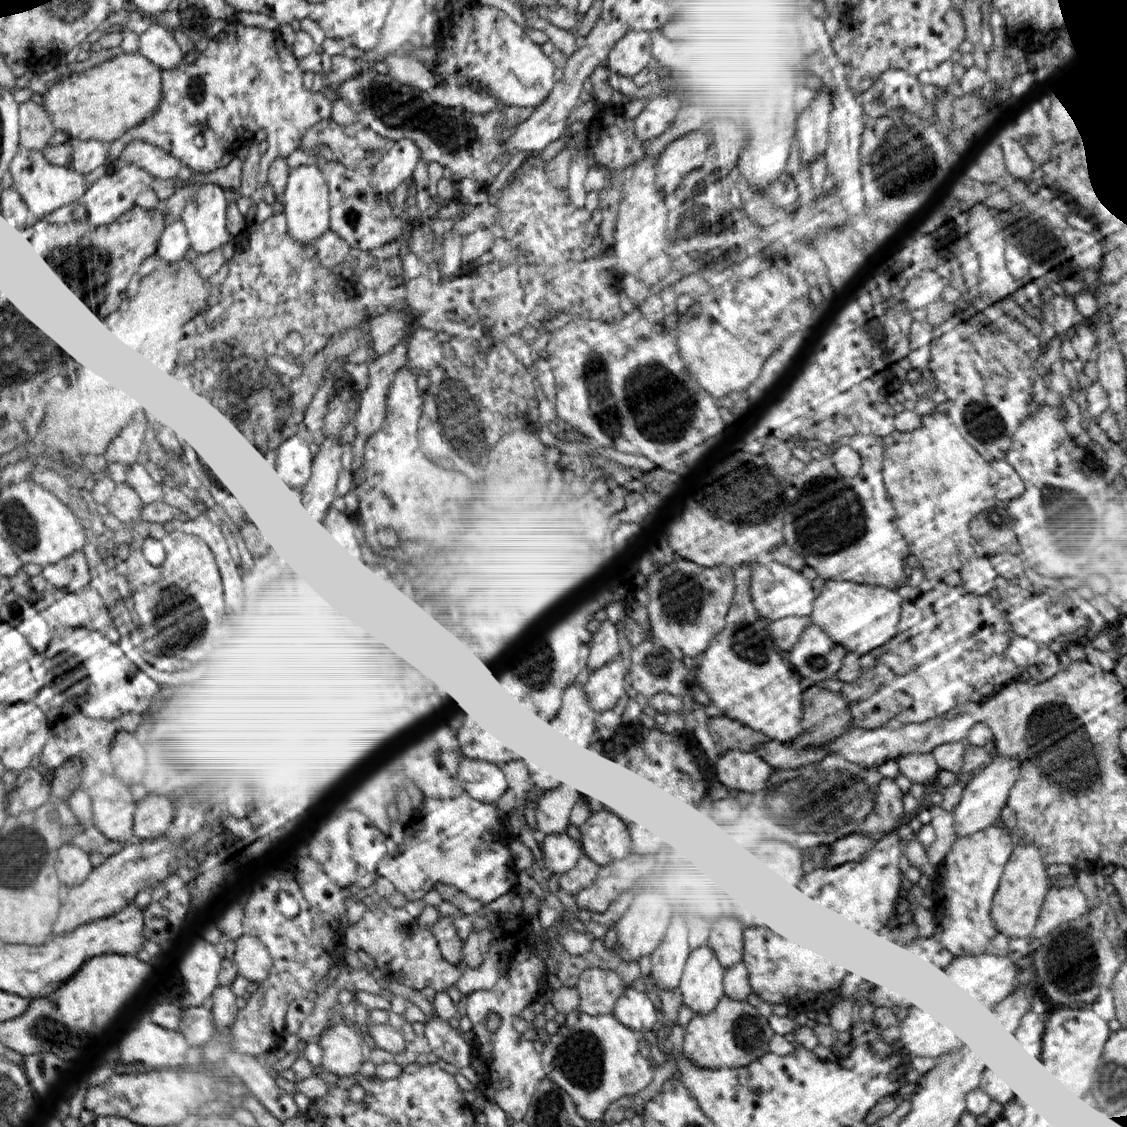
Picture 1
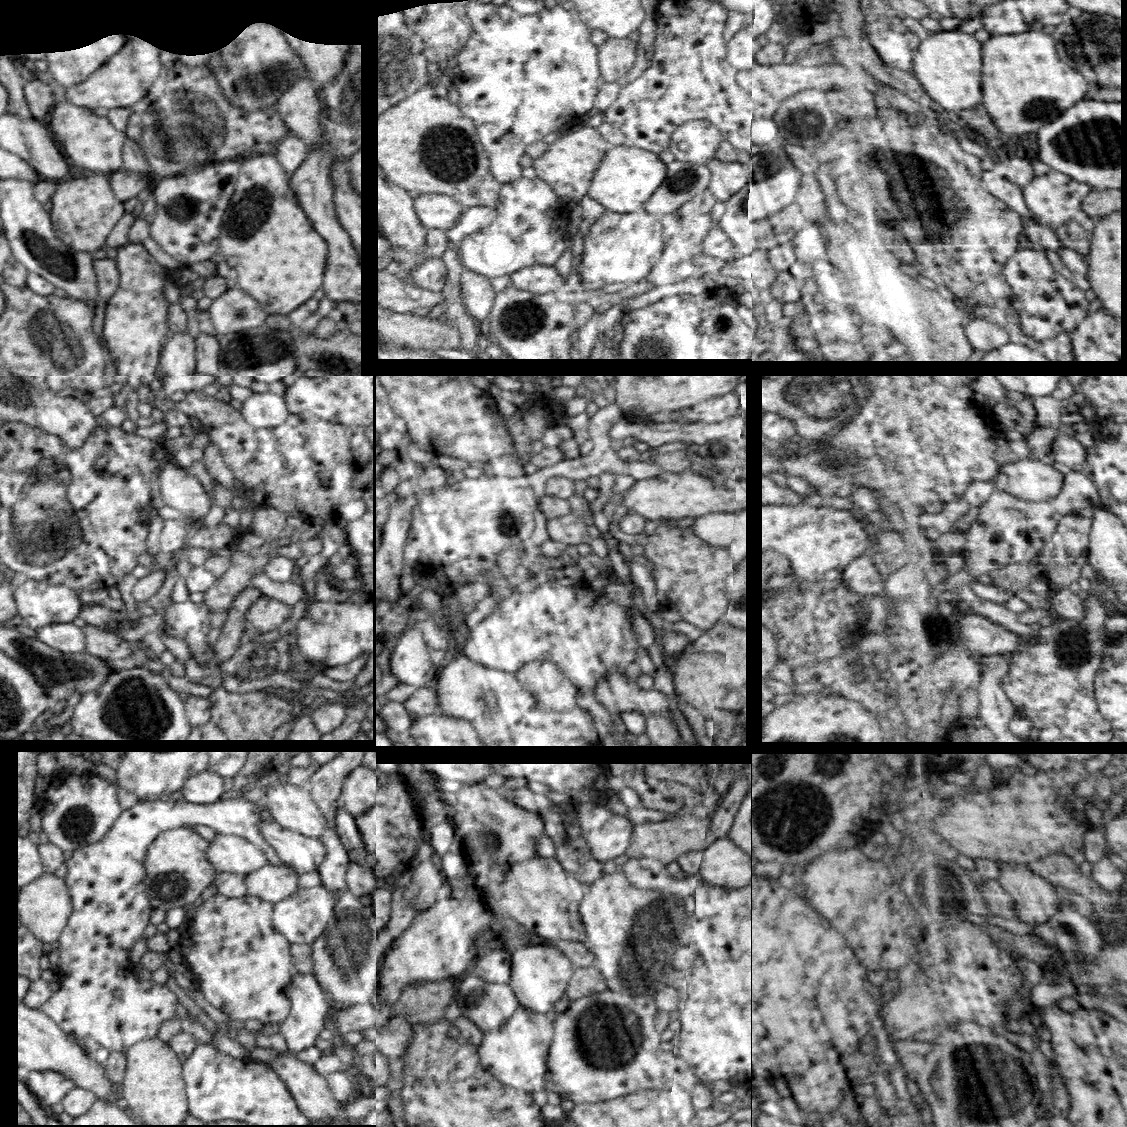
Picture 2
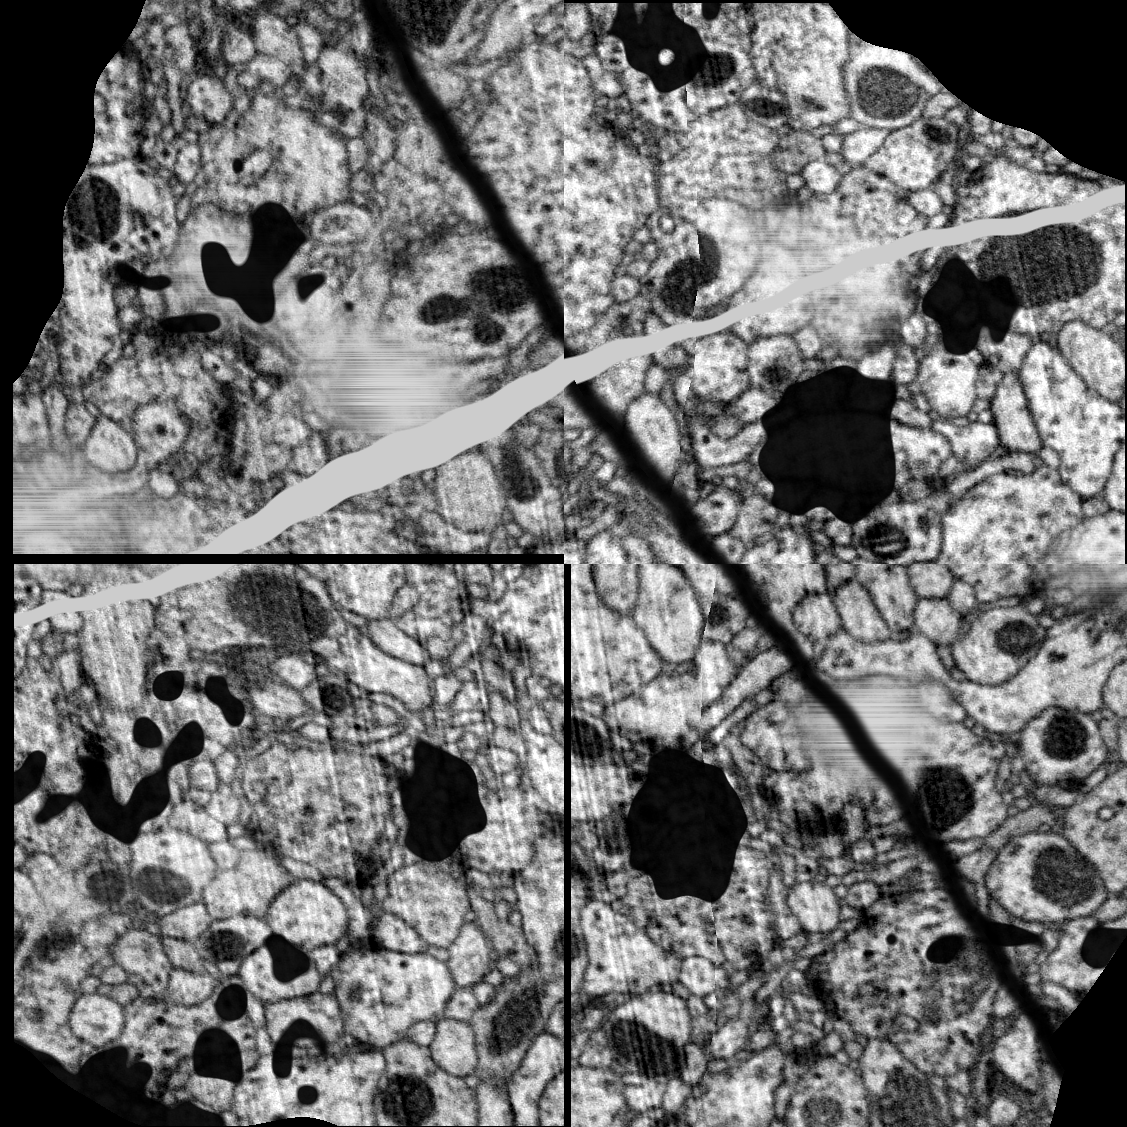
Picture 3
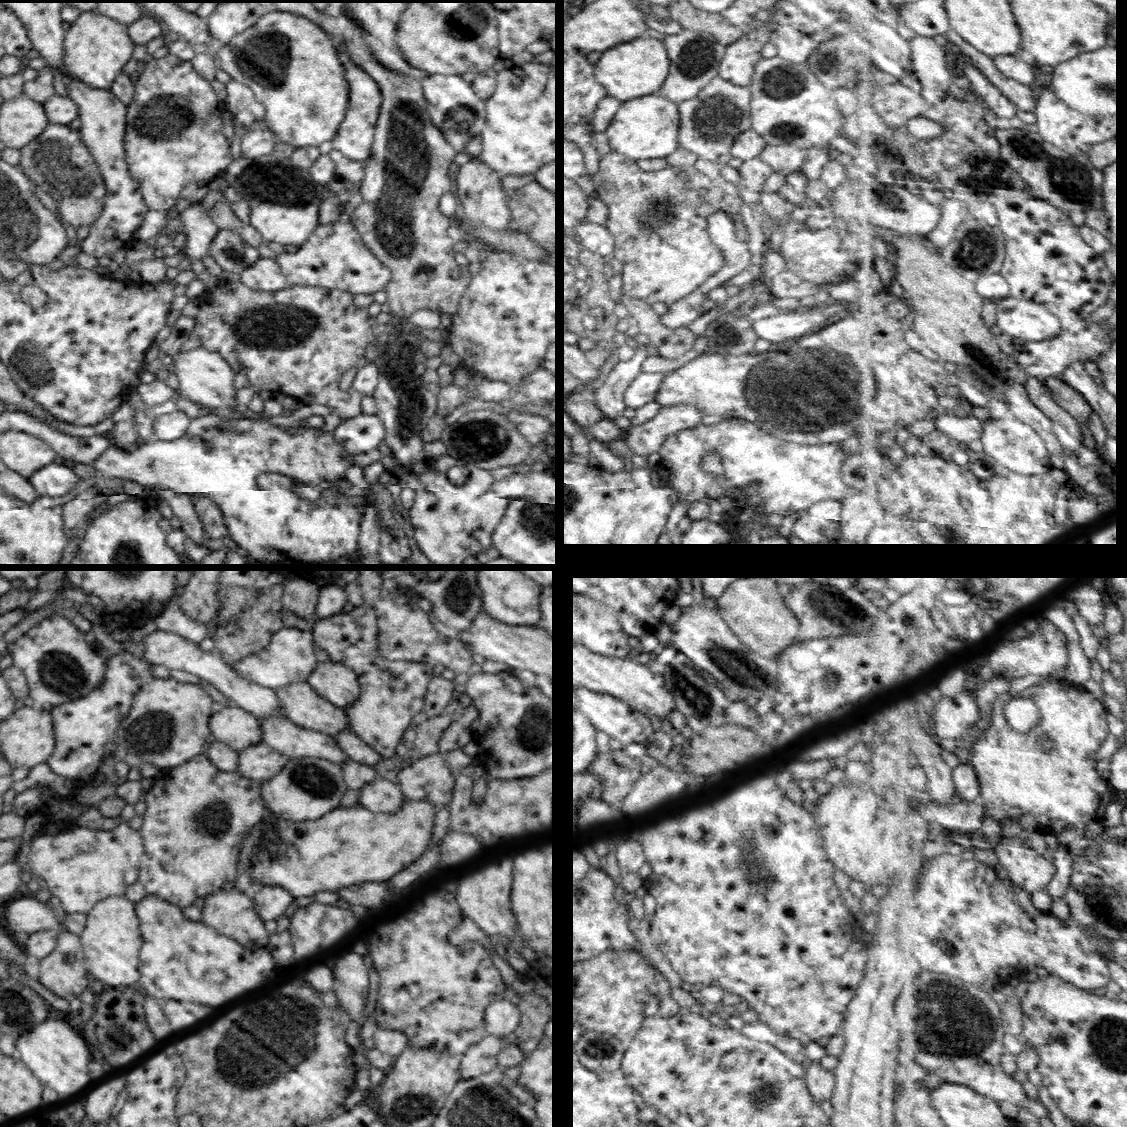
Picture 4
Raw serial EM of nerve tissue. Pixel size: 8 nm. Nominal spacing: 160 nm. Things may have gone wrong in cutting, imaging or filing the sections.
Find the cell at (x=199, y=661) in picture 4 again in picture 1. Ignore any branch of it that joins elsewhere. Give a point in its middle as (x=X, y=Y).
(x=634, y=1009)

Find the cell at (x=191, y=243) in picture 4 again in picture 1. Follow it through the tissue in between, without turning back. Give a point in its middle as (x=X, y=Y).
(x=160, y=1048)

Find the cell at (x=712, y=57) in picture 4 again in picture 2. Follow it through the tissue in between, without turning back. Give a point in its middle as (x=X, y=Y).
(x=685, y=181)

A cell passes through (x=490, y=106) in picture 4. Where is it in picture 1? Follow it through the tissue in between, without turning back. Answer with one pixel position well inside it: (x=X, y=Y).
(x=89, y=740)

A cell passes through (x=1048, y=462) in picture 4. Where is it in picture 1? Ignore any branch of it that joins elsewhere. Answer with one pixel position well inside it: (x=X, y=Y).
(x=305, y=199)

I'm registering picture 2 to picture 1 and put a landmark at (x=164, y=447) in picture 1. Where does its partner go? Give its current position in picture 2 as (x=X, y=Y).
(x=808, y=325)

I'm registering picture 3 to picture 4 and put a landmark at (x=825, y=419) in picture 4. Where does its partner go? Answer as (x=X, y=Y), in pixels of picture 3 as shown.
(x=274, y=573)

